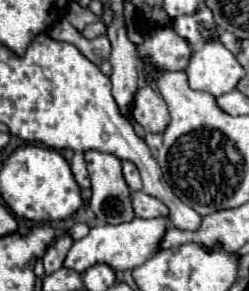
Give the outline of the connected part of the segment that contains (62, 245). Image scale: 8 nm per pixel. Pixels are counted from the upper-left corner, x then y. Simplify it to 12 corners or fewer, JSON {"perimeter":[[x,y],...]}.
{"perimeter":[[63,237],[43,255],[45,275],[63,267],[73,239]]}

